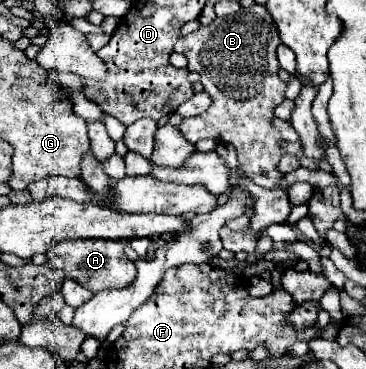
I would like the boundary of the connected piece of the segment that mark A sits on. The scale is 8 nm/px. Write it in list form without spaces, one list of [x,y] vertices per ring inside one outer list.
[[[115,240],[63,242],[63,244],[55,244],[55,248],[51,248],[49,262],[53,268],[61,270],[67,278],[73,278],[75,282],[79,280],[79,284],[83,288],[97,294],[107,288],[127,288],[135,280],[135,276],[137,276],[135,262],[127,258],[123,248],[125,248],[123,242],[115,242]]]

